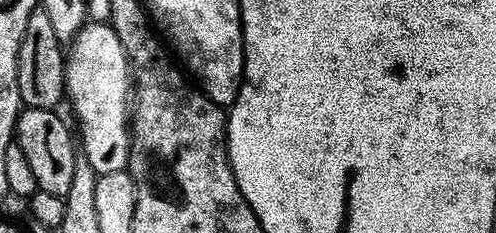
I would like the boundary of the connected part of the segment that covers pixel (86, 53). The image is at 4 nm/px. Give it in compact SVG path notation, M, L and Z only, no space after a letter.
M87 21L81 32L73 42L69 43L65 51L66 59L66 93L74 105L74 114L78 117L78 126L82 129L80 134L80 150L92 164L98 174L120 172L127 169L130 160L130 128L128 125L128 95L132 90L132 75L130 61L126 59L124 48L116 36L116 32L105 22Z

